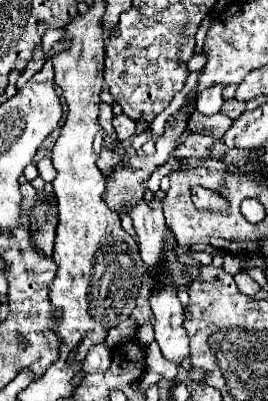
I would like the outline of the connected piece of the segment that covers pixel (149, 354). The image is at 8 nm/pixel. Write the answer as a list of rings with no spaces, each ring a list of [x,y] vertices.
[[[153,341],[151,345],[147,345],[145,349],[145,365],[147,365],[147,371],[155,371],[155,373],[161,373],[165,379],[173,381],[175,375],[177,375],[177,367],[171,365],[159,351],[159,345]]]

